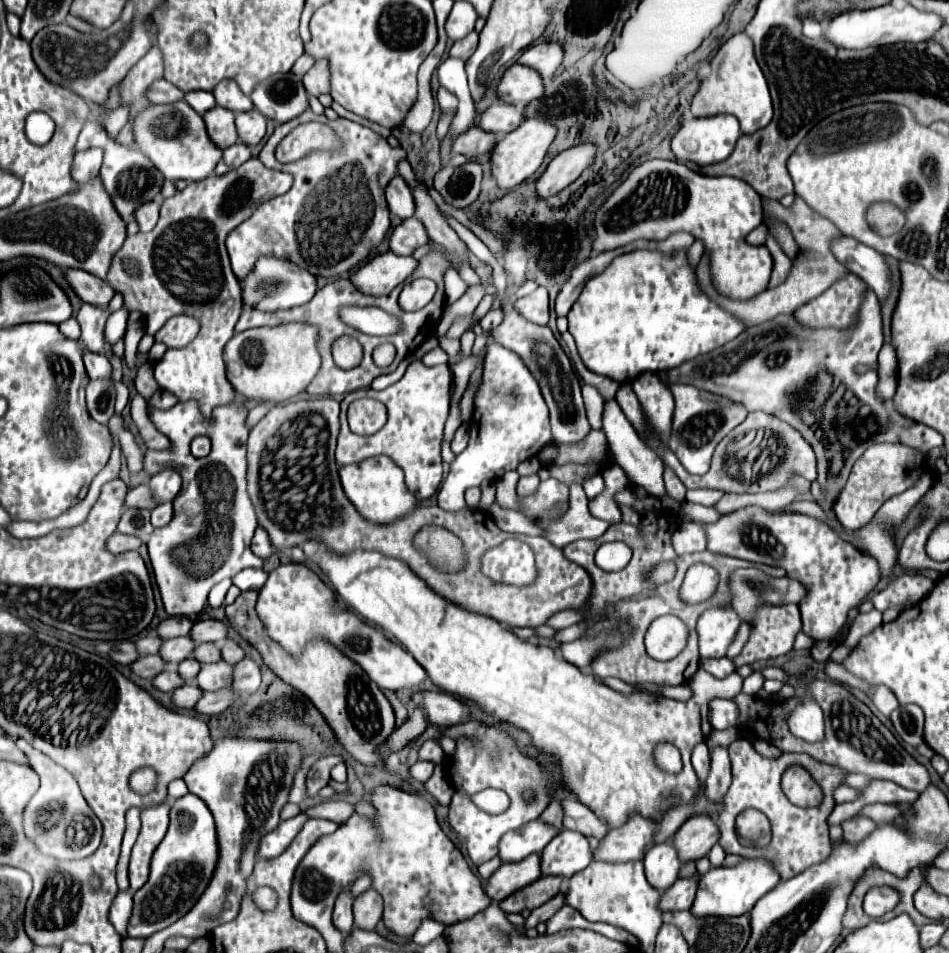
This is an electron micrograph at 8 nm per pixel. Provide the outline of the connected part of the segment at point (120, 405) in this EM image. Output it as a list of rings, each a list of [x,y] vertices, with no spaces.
[[[122,381],[114,382],[114,385],[116,389],[115,412],[122,414],[124,406],[126,406],[128,400],[130,400],[130,394],[128,394],[128,388],[126,388],[125,384],[122,384]]]

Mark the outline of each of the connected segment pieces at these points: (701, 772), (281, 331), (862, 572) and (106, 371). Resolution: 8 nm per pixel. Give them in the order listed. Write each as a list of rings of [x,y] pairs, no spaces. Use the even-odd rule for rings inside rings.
[[[700,742],[694,752],[692,752],[692,766],[698,774],[700,780],[706,780],[706,774],[708,774],[708,766],[710,766],[710,756],[708,756],[708,746],[706,742]]]
[[[306,322],[252,328],[236,334],[224,348],[228,380],[238,394],[270,402],[286,402],[306,390],[316,378],[322,356],[318,352],[318,328]]]
[[[746,506],[722,514],[716,522],[698,524],[704,528],[710,552],[780,566],[788,576],[808,586],[808,598],[800,602],[800,612],[804,624],[802,632],[812,640],[834,640],[836,630],[848,620],[848,610],[856,608],[880,582],[876,558],[856,552],[850,544],[842,542],[826,522],[806,514],[774,514],[760,506]]]
[[[84,352],[84,364],[86,364],[86,372],[92,380],[110,380],[112,364],[108,362],[108,358],[104,354]]]

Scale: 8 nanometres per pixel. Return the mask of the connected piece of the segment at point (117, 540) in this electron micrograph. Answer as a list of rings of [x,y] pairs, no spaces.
[[[116,532],[108,540],[108,550],[112,550],[112,554],[120,554],[120,552],[128,552],[128,550],[138,550],[140,544],[142,544],[140,538],[134,538],[134,536]]]

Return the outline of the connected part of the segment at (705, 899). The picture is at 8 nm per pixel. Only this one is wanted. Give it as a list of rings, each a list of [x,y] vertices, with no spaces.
[[[744,858],[736,866],[712,868],[700,880],[700,892],[696,892],[692,914],[716,914],[716,916],[746,914],[778,882],[780,882],[780,874],[768,858]]]

